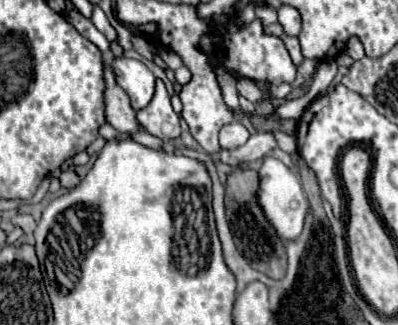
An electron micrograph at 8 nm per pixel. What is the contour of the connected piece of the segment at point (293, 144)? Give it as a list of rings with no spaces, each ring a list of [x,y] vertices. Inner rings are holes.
[[[274,131],[275,139],[278,147],[286,152],[294,153],[297,151],[297,139],[296,136],[282,133],[280,131]]]

